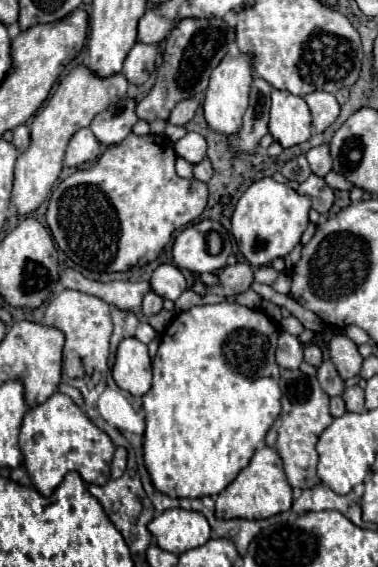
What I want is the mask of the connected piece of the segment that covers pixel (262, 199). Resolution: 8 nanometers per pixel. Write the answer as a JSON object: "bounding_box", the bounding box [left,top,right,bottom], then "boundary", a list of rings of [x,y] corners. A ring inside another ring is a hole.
{"bounding_box":[231,177,311,267],"boundary":[[[273,177],[253,181],[239,197],[231,217],[231,231],[237,247],[253,267],[271,265],[273,259],[285,257],[295,245],[299,245],[299,239],[309,225],[309,209],[311,199],[307,199],[307,195],[299,195],[289,185],[279,183]]]}

